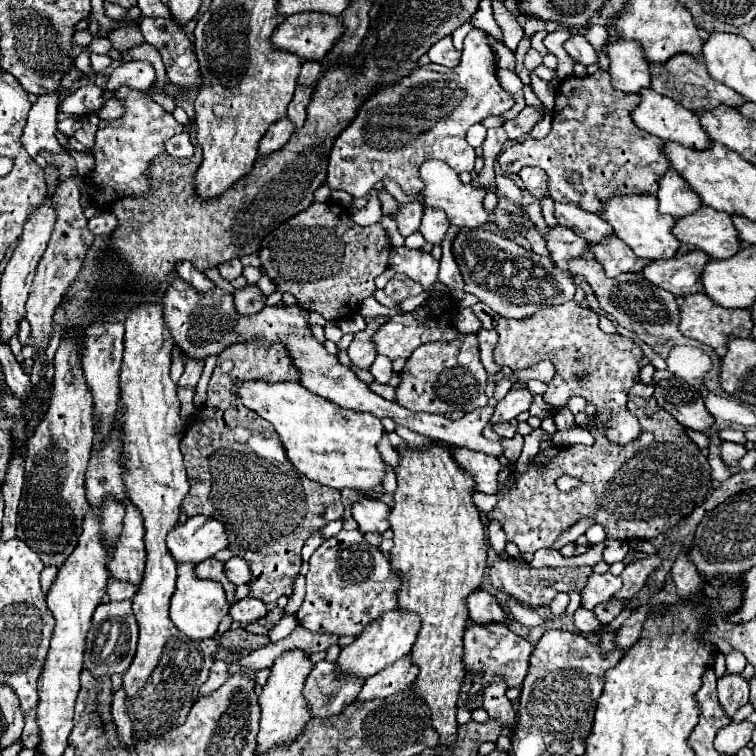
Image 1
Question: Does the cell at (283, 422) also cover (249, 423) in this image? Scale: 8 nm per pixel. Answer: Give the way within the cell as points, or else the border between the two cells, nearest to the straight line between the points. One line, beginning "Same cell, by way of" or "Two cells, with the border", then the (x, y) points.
Two cells, with the border (243, 405), (247, 407), (247, 410), (255, 411), (255, 414), (260, 415), (262, 419), (271, 423), (282, 442)

